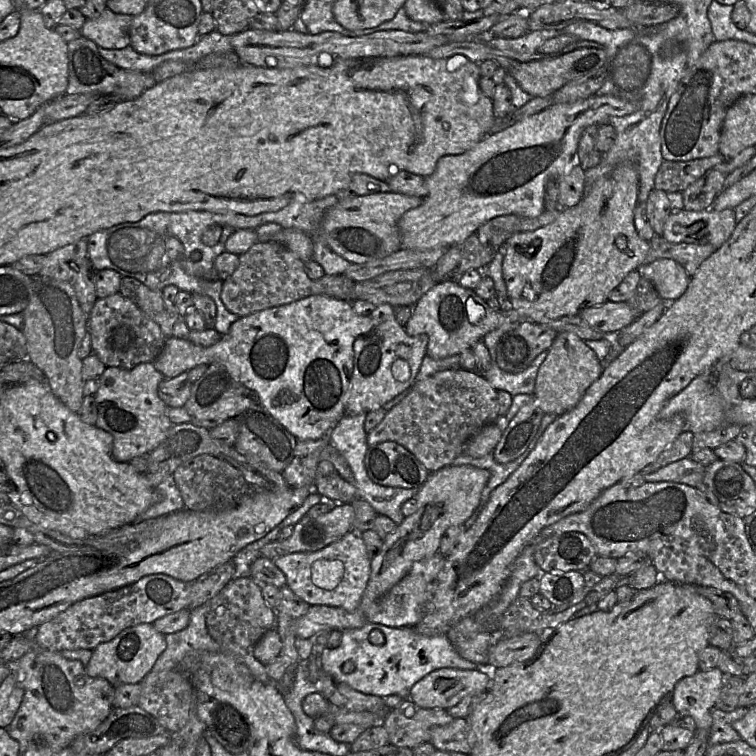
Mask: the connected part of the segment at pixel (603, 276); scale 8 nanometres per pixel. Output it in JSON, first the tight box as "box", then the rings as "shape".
{"box":[503,161,650,323],"shape":[[[623,161],[599,177],[576,206],[565,208],[552,223],[534,231],[512,234],[503,246],[503,278],[513,309],[523,318],[539,323],[540,320],[577,315],[609,300],[610,292],[626,275],[644,265],[650,249],[650,242],[638,235],[634,224],[638,192],[637,167],[631,161]]]}

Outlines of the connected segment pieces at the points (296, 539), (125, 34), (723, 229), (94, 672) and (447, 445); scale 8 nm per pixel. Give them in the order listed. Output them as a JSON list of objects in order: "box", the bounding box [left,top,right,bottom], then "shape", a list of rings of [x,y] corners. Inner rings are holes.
[{"box":[260,503,354,560],"shape":[[[351,503],[333,504],[329,512],[316,517],[306,514],[294,525],[290,537],[269,542],[260,554],[273,560],[290,553],[320,550],[352,530],[354,517]]]},{"box":[80,8,133,49],"shape":[[[106,8],[99,17],[86,19],[80,34],[98,47],[122,49],[130,45],[130,25],[133,16],[118,14]]]},{"box":[662,208,736,249],"shape":[[[712,208],[701,211],[682,209],[669,215],[664,224],[662,237],[671,243],[710,244],[718,249],[731,236],[736,225],[735,209],[732,208],[722,211]]]},{"box":[85,624,166,687],"shape":[[[138,624],[124,629],[112,640],[95,647],[85,671],[90,677],[107,680],[113,687],[140,683],[152,670],[166,647],[165,635],[158,632],[153,624]]]},{"box":[367,368,498,473],"shape":[[[462,368],[442,370],[415,381],[410,393],[388,410],[383,420],[367,433],[367,443],[371,447],[385,441],[397,442],[414,454],[432,473],[453,465],[455,458],[463,454],[466,442],[482,427],[495,422],[498,416],[497,390],[481,374]]]}]

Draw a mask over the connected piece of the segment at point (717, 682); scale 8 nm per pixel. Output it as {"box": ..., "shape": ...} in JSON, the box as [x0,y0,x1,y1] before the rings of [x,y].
{"box":[672,667,726,731],"shape":[[[718,667],[707,671],[697,671],[694,675],[678,681],[672,695],[672,703],[678,713],[690,715],[696,722],[697,731],[709,731],[712,726],[711,711],[725,683],[726,676]]]}

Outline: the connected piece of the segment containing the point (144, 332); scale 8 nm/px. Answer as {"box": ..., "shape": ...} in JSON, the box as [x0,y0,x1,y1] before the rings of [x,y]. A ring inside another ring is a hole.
{"box":[88,292,166,369],"shape":[[[120,292],[115,294],[109,295],[104,298],[98,298],[88,316],[88,330],[91,336],[91,346],[92,346],[92,353],[95,353],[97,357],[101,360],[101,362],[106,367],[118,367],[123,369],[132,369],[136,365],[144,362],[153,362],[157,356],[160,354],[161,350],[164,347],[166,337],[162,333],[159,325],[152,321],[132,300],[123,296]]]}

